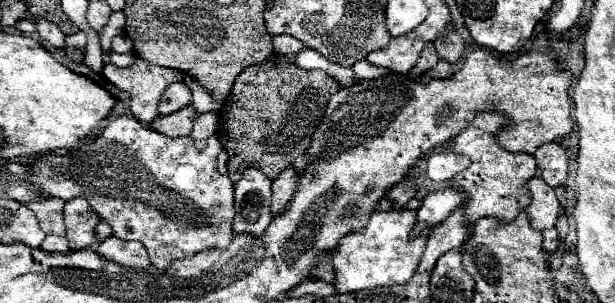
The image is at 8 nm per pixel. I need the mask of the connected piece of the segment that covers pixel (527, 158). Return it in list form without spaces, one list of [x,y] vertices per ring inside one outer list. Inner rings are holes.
[[[497,110],[493,112],[479,112],[475,120],[453,138],[453,152],[465,154],[471,158],[471,166],[457,174],[451,180],[451,186],[467,194],[467,206],[465,206],[465,220],[471,224],[479,218],[493,216],[501,222],[511,222],[531,200],[531,194],[527,190],[527,182],[537,174],[537,160],[531,154],[513,154],[503,150],[495,134],[509,124],[509,118]]]

